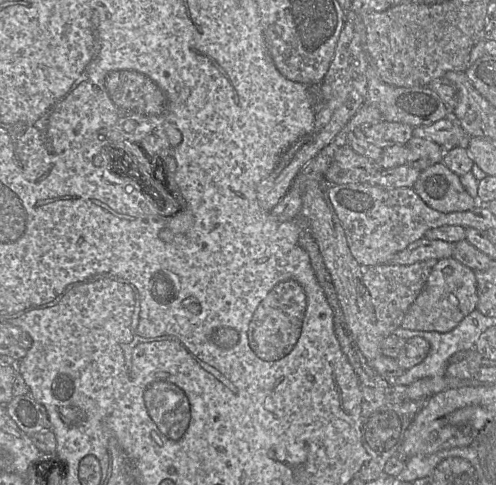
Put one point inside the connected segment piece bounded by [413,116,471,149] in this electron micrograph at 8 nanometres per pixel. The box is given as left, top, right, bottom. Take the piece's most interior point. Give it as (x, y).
(448, 133)

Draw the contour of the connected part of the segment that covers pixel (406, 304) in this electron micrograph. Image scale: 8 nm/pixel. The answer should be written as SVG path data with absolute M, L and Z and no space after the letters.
M430 259L411 265L382 264L364 268L363 281L375 309L380 332L387 337L401 326L403 319L424 289L433 268L439 260Z

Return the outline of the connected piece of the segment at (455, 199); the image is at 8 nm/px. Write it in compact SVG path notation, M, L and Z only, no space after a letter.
M443 162L423 170L412 188L429 207L442 213L468 211L480 205Z

